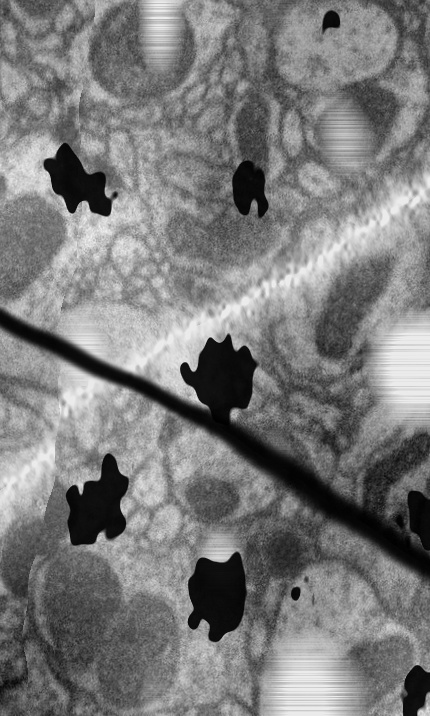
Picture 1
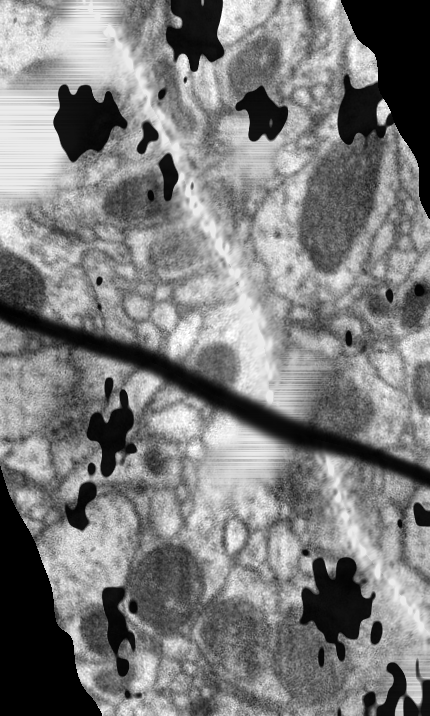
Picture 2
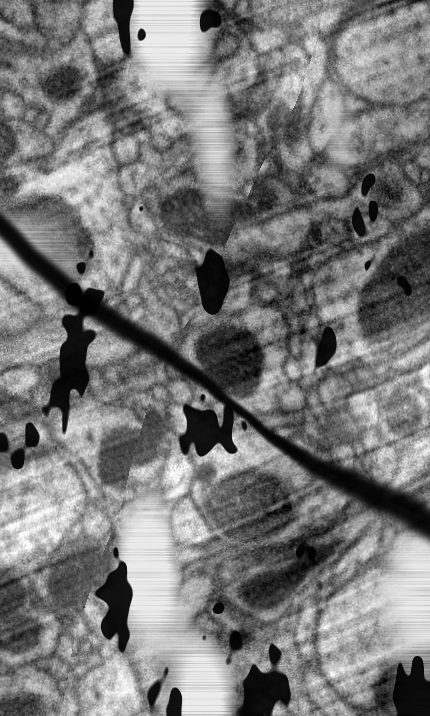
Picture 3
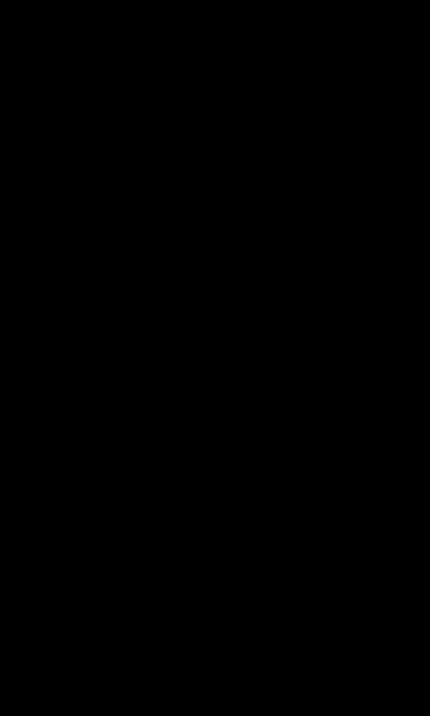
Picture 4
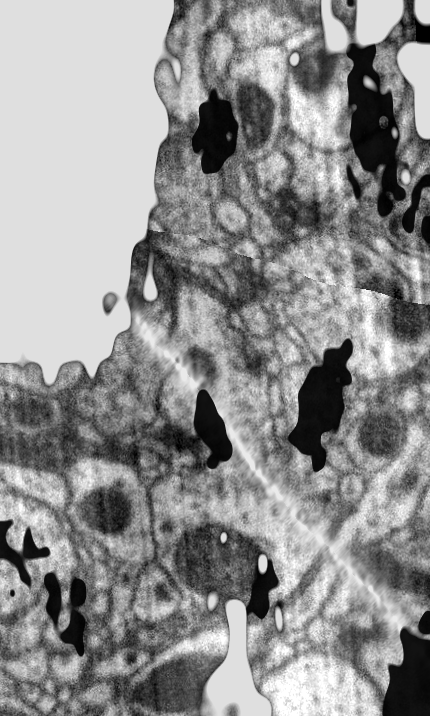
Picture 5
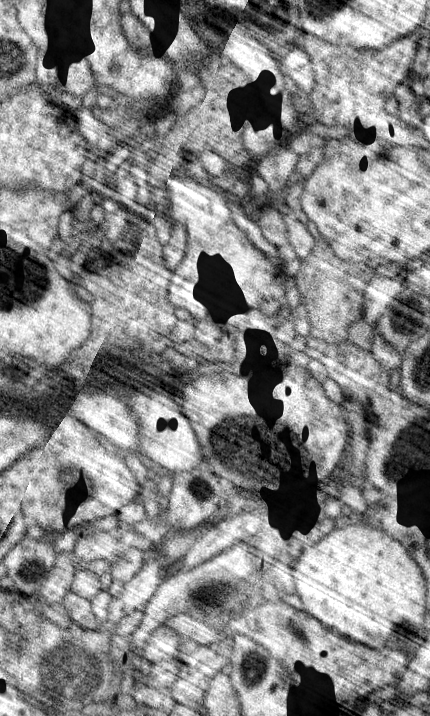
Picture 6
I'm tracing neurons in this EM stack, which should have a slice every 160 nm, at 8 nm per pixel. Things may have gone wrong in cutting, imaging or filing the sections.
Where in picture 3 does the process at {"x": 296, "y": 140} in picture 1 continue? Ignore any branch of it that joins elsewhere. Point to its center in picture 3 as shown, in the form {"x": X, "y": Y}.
{"x": 328, "y": 114}

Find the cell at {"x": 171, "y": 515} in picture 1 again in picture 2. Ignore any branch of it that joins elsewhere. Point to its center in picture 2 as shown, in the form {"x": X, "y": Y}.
{"x": 283, "y": 552}

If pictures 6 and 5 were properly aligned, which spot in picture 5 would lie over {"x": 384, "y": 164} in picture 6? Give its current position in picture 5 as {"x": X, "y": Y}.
{"x": 337, "y": 268}

